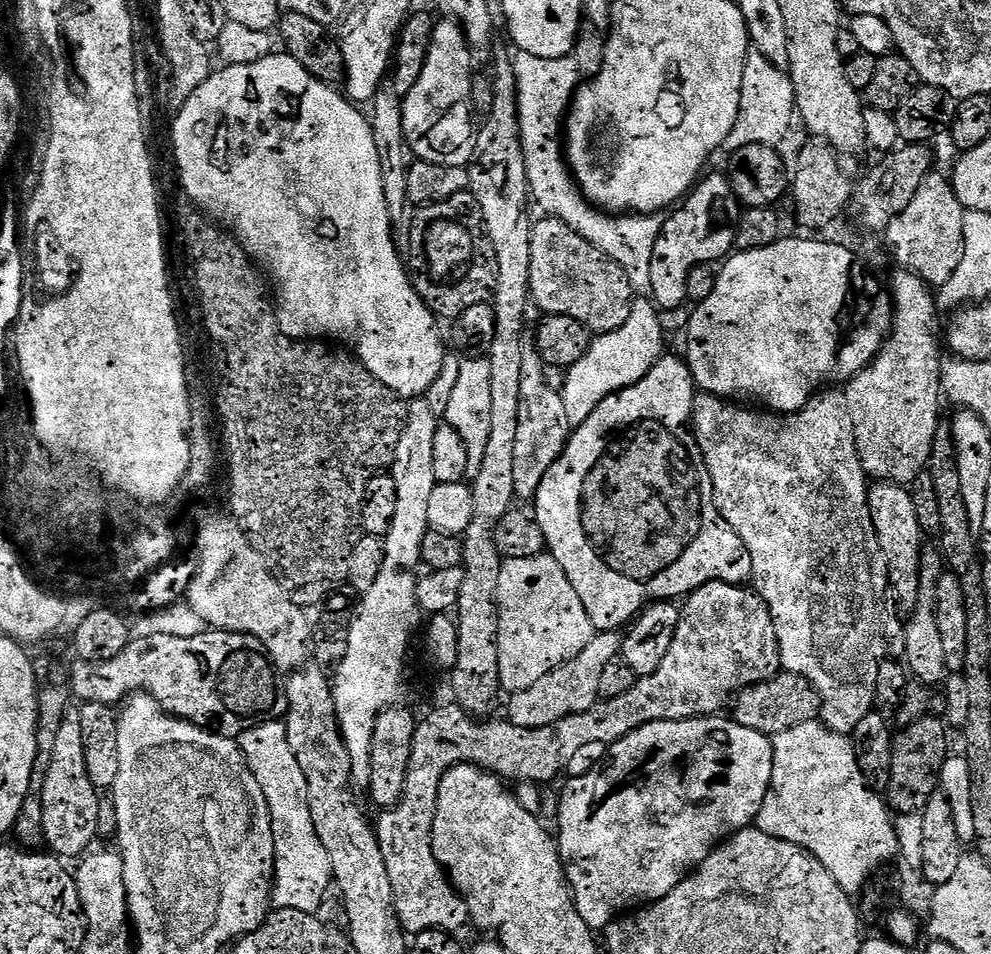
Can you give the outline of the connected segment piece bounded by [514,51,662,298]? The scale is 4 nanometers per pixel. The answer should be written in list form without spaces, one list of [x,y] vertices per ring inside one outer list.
[[[517,51],[514,56],[514,74],[516,75],[516,105],[520,115],[520,141],[528,167],[528,186],[531,199],[541,208],[545,217],[566,222],[574,234],[586,238],[602,254],[606,254],[630,278],[630,286],[633,293],[640,298],[651,297],[650,286],[650,258],[654,258],[654,242],[660,237],[661,217],[656,214],[609,214],[596,207],[591,200],[581,191],[581,185],[568,173],[568,168],[563,164],[564,156],[560,153],[560,136],[562,140],[562,125],[566,120],[566,113],[572,107],[572,97],[576,95],[576,89],[582,83],[582,73],[578,62],[574,62],[571,56],[562,58],[538,58],[534,54],[526,54]]]

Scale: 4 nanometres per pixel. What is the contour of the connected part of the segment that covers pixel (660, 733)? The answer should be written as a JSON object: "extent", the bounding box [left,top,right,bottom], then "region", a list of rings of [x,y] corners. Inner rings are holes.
{"extent":[558,714,774,929],"region":[[[717,714],[702,716],[694,720],[663,720],[642,726],[638,730],[634,730],[634,734],[622,738],[607,749],[608,757],[605,758],[604,765],[596,773],[589,770],[583,774],[573,775],[567,781],[569,784],[565,786],[564,793],[562,791],[559,793],[560,836],[558,832],[558,847],[560,858],[564,862],[564,875],[568,878],[568,886],[572,889],[572,896],[576,900],[578,914],[582,914],[582,922],[586,922],[588,928],[607,929],[613,920],[621,914],[627,913],[633,905],[647,906],[666,898],[666,894],[670,894],[670,890],[677,888],[686,877],[692,875],[693,871],[699,868],[701,862],[714,851],[721,841],[735,836],[737,832],[749,827],[759,817],[774,770],[771,739],[763,736],[758,730],[750,730],[746,726],[742,726],[737,720],[731,718],[723,720],[722,717],[723,715]]]}

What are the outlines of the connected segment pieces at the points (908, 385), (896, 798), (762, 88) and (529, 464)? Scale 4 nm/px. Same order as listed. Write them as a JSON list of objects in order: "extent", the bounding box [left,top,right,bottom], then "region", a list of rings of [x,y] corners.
[{"extent":[846,270,942,486],"region":[[[896,270],[890,283],[892,298],[892,331],[888,334],[880,352],[846,384],[850,406],[850,418],[854,422],[854,438],[858,458],[864,467],[865,476],[876,482],[901,486],[915,484],[916,477],[925,475],[934,446],[936,431],[942,426],[940,420],[940,344],[942,348],[941,309],[938,296],[921,276],[911,270]]]},{"extent":[886,714,950,816],"region":[[[929,714],[913,724],[903,725],[895,733],[892,741],[892,773],[886,785],[886,803],[893,813],[914,816],[923,812],[926,802],[930,802],[932,795],[940,788],[942,766],[950,755],[948,732],[949,725],[939,715]]]},{"extent":[723,51,797,153],"region":[[[749,51],[742,70],[742,90],[740,91],[740,109],[734,122],[734,130],[726,138],[723,146],[725,153],[742,150],[742,146],[755,144],[779,145],[779,140],[792,128],[792,119],[797,119],[796,87],[787,71],[771,64],[762,53]]]},{"extent":[514,350,574,501],"region":[[[536,350],[525,351],[522,358],[522,394],[518,410],[518,442],[514,445],[514,490],[522,501],[531,501],[542,486],[542,478],[564,452],[574,426],[566,418],[566,402],[559,391],[551,389],[544,377],[545,363]]]}]

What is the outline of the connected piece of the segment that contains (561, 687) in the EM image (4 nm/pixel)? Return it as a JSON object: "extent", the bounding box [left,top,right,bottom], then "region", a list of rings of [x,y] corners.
{"extent":[507,631,622,728],"region":[[[619,631],[596,632],[592,640],[570,662],[550,670],[546,678],[534,682],[521,692],[511,693],[508,704],[507,719],[518,726],[537,728],[538,726],[550,726],[550,722],[558,722],[567,716],[582,714],[582,710],[590,710],[601,699],[600,683],[602,682],[602,669],[610,663],[610,658],[621,655],[622,636]]]}

